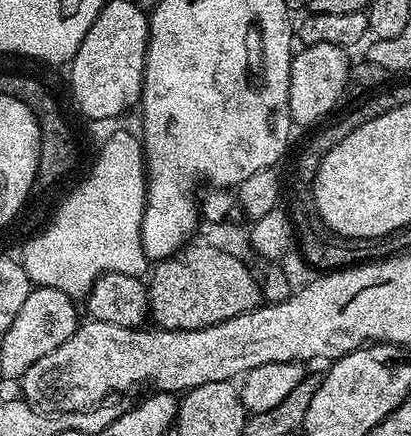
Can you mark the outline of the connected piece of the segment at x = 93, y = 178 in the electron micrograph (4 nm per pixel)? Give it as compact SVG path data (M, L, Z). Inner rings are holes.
M130 132L112 133L103 142L90 173L67 194L50 225L23 246L20 261L31 285L55 288L71 298L82 298L100 277L109 272L145 277L148 257L142 245L142 219L146 209L146 181L146 155L142 153L141 139L135 133L134 136Z

